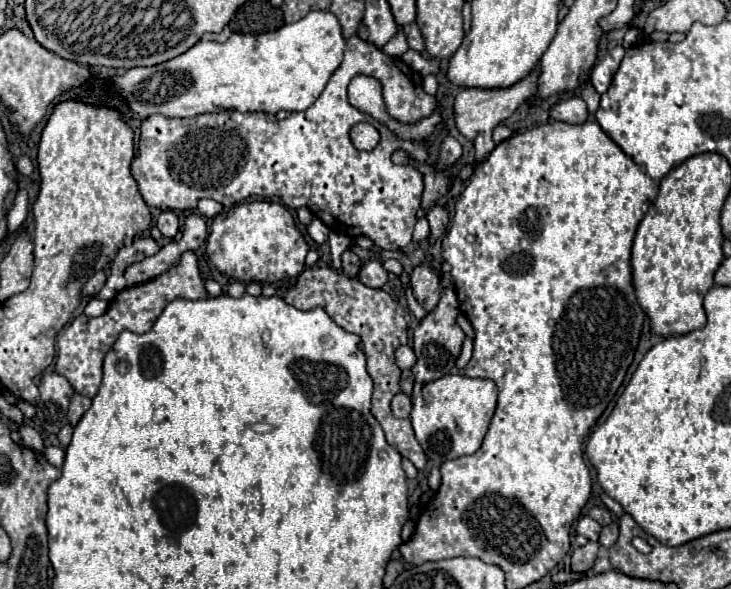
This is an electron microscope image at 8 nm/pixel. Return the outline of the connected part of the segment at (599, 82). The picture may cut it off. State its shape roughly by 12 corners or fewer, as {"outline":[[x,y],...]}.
{"outline":[[616,46],[592,68],[590,82],[600,94],[608,90],[624,48]]}

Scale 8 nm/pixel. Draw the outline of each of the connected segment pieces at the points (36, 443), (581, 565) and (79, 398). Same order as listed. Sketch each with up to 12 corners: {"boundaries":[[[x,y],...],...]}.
{"boundaries":[[[22,426],[22,444],[42,452],[40,434],[34,428]],[[588,542],[572,552],[572,570],[590,570],[598,544]],[[74,394],[68,408],[72,426],[90,408],[92,400],[82,394]]]}

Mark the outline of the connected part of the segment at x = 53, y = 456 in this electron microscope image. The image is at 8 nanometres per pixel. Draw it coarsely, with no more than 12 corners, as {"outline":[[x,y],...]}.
{"outline":[[46,446],[42,454],[50,464],[60,468],[64,462],[64,448]]}

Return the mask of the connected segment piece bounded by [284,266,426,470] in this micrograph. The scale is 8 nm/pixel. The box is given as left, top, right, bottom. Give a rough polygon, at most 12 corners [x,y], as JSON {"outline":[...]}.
{"outline":[[306,268],[284,296],[322,306],[362,338],[372,414],[418,470],[426,456],[410,420],[392,416],[410,314],[384,290],[332,268]]}

